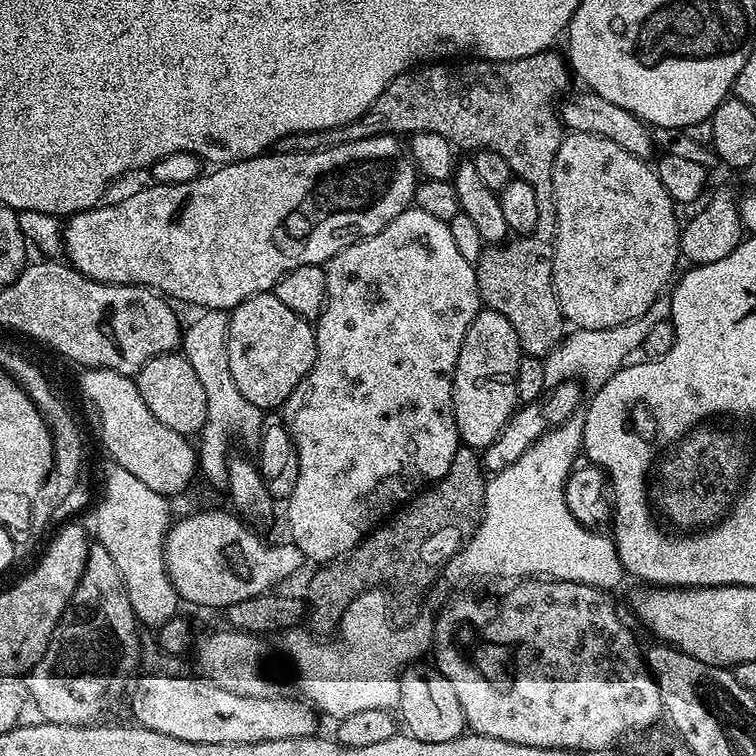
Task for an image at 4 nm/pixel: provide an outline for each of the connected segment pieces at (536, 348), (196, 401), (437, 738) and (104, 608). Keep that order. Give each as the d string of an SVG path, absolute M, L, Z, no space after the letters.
M556 50L539 52L517 60L468 58L463 62L428 62L398 74L398 78L394 78L394 82L390 82L390 86L386 86L386 90L378 94L378 98L360 119L330 130L310 130L300 132L297 136L287 136L280 140L278 148L282 152L325 152L346 142L362 142L362 138L371 136L429 132L442 134L442 138L446 138L460 150L485 148L494 150L494 154L502 154L502 158L510 162L513 177L530 182L534 195L538 197L538 226L529 236L516 236L507 242L485 247L474 264L476 281L483 307L493 308L500 320L514 326L521 353L543 358L550 355L566 335L566 321L558 306L552 277L552 259L556 249L555 184L552 175L556 155L566 135L558 111L558 101L569 91L568 76L570 77L569 65L565 57L561 53L559 56Z
M175 351L150 358L150 362L140 368L134 379L138 394L142 394L142 402L150 406L150 414L154 414L158 422L189 438L202 432L207 420L206 395L201 380L194 374L193 367L183 354Z
M411 663L400 672L395 711L398 713L403 731L418 738L418 742L450 742L465 735L466 725L462 706L454 695L454 686L440 673L439 667L424 663Z
M92 542L88 546L88 557L84 567L84 577L72 595L72 603L60 616L59 622L42 658L27 673L28 695L31 703L41 712L43 719L49 724L97 724L105 719L104 714L117 700L123 698L121 680L116 676L131 677L141 667L140 636L141 629L134 610L130 606L130 598L126 594L126 586L122 582L122 574L118 574L118 566L114 566L106 546Z

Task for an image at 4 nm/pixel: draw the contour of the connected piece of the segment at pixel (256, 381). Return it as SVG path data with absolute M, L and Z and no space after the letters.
M259 292L231 309L228 348L230 371L242 397L263 410L276 410L314 366L316 334L305 317L294 314L272 292Z

